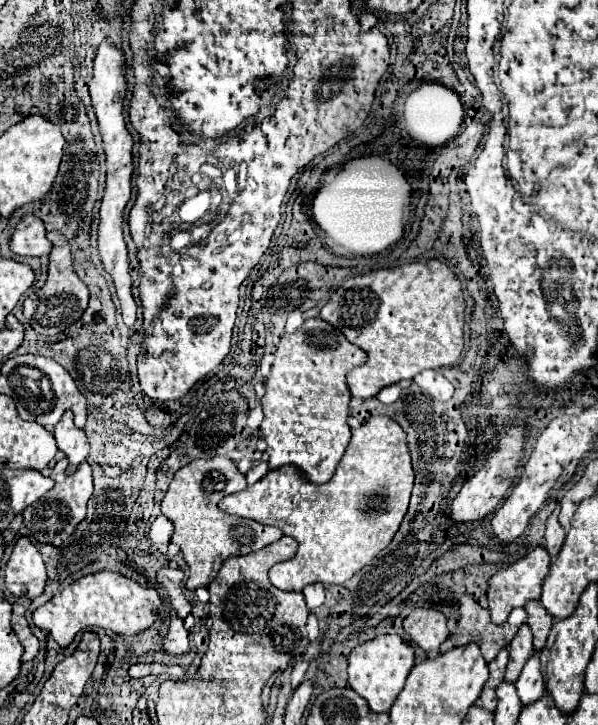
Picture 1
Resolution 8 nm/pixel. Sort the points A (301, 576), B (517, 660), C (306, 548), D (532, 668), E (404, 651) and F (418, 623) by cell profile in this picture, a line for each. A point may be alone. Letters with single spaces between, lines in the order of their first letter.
A C
B
D
E
F

